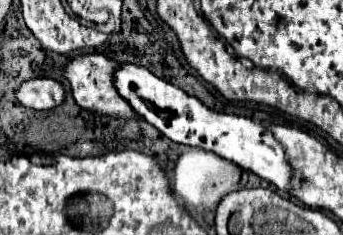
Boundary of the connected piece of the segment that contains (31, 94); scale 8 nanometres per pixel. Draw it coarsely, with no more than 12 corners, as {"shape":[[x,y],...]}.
{"shape":[[46,77],[28,79],[16,99],[30,109],[52,109],[64,87]]}

